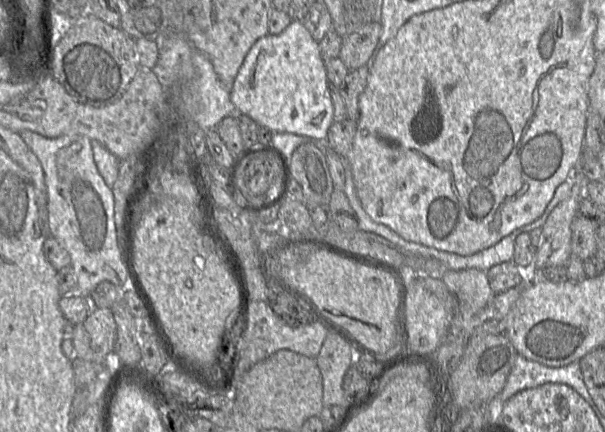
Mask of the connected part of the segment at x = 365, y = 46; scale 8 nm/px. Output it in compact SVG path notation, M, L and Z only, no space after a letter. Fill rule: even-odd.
M370 22L342 38L338 57L349 71L365 65L382 33L379 22Z

